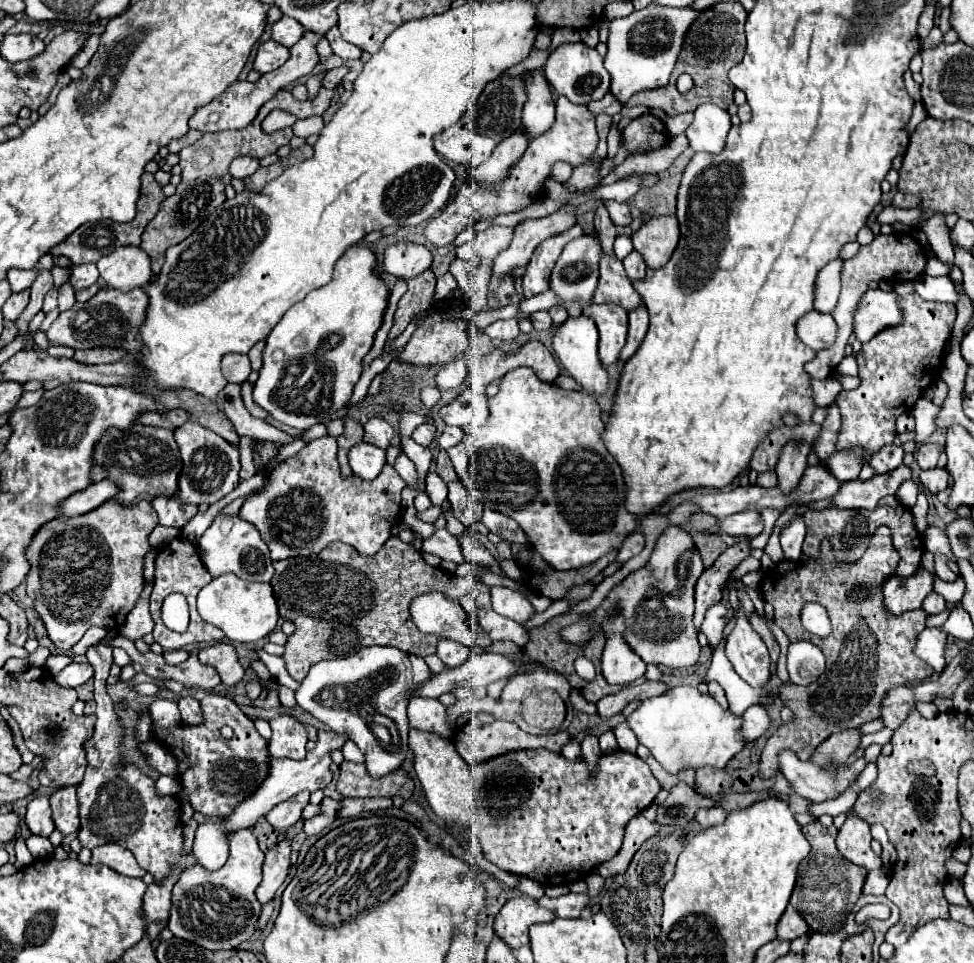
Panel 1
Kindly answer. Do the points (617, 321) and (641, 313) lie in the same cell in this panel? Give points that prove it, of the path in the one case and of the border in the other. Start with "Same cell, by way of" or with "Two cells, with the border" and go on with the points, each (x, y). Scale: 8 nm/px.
Two cells, with the border (618, 360), (618, 357), (620, 356), (620, 353), (622, 352), (624, 345), (626, 344), (629, 327), (629, 312)

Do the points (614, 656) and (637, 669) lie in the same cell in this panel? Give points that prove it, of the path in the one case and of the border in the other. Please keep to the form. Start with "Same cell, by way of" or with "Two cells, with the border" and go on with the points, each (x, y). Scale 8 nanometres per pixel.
Same cell, by way of (625, 661), (632, 673)

